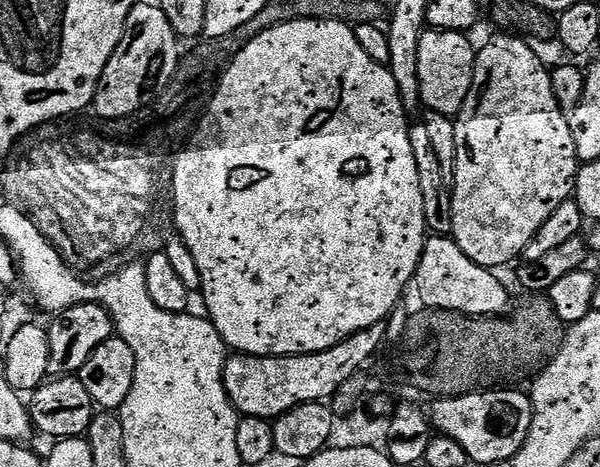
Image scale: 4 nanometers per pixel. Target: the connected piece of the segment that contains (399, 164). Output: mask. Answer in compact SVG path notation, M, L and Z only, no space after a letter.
M293 20L265 28L236 56L238 62L226 76L210 115L201 128L193 131L174 161L174 171L178 173L174 226L188 250L192 250L196 266L200 266L200 291L208 304L209 320L224 338L227 349L248 356L303 356L305 352L323 352L368 326L383 323L399 307L398 299L417 277L428 229L416 154L412 154L408 113L389 67L368 58L364 46L356 42L354 28L341 20Z

